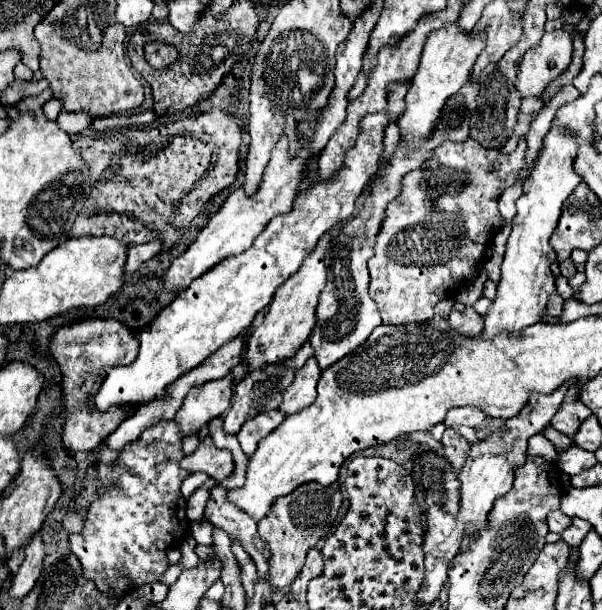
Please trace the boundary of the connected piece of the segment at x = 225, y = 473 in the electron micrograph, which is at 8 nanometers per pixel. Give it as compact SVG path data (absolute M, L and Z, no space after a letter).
M205 436L197 450L181 460L181 466L189 472L205 472L217 484L233 474L233 456L229 450L221 450L213 444L211 436Z

